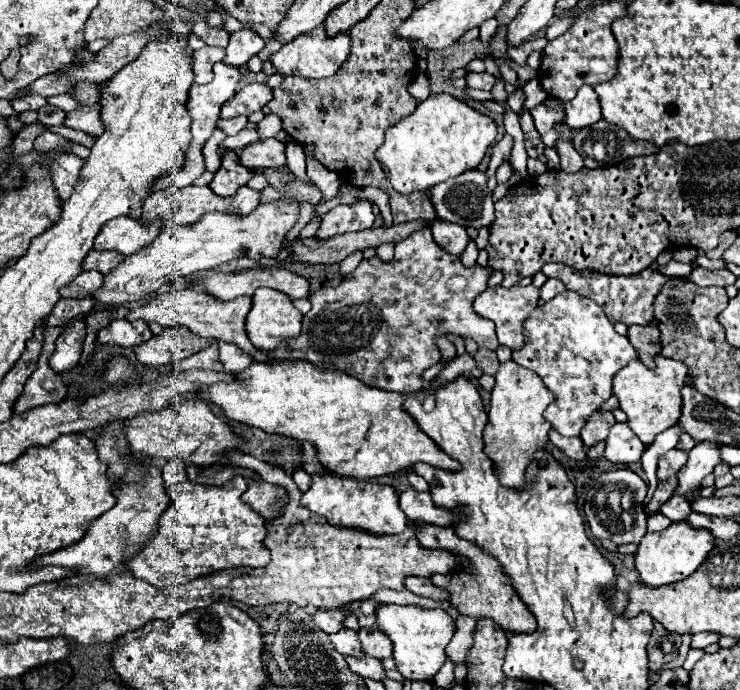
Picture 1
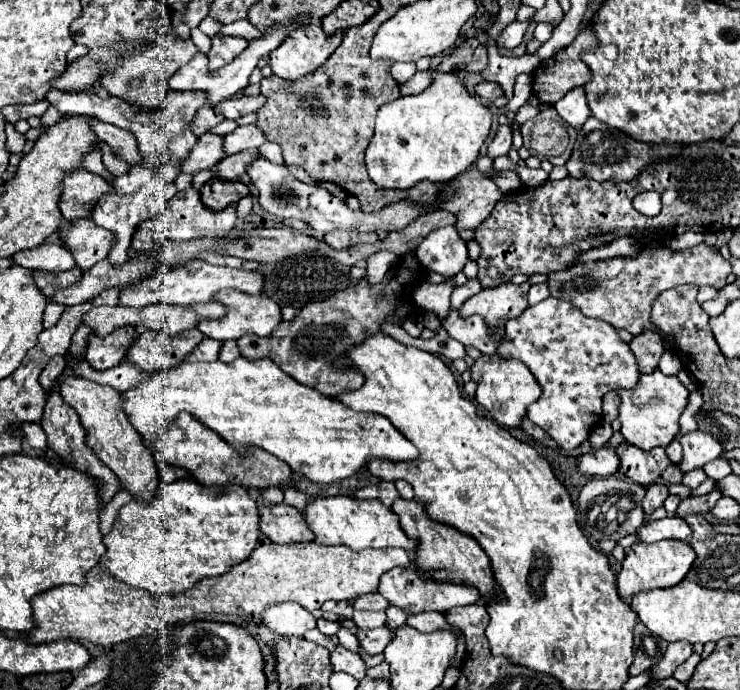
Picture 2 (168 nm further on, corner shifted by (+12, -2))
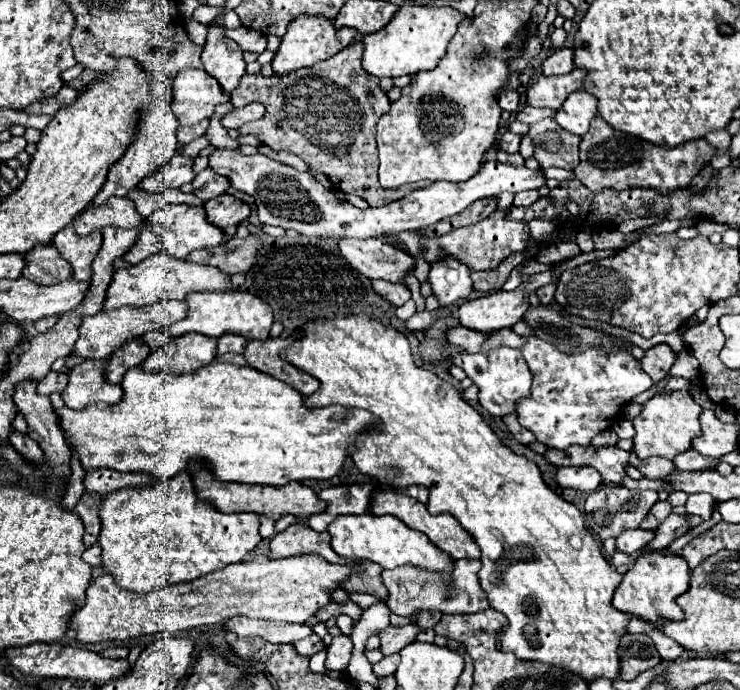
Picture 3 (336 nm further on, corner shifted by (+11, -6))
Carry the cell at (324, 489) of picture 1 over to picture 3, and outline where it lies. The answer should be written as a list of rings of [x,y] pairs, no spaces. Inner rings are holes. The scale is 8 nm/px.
[[[359,514],[359,516],[341,516],[337,518],[327,532],[331,534],[333,550],[343,558],[363,558],[373,560],[381,568],[397,568],[397,566],[417,566],[427,572],[449,572],[453,570],[453,558],[443,550],[437,550],[425,534],[415,532],[413,528],[405,526],[399,518],[393,516],[373,516],[373,514]]]

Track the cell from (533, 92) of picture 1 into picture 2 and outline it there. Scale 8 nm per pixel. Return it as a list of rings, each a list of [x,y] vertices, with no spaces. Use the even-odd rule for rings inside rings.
[[[502,124],[502,126],[498,126],[498,132],[496,132],[496,136],[492,138],[486,154],[488,154],[490,158],[502,156],[502,154],[508,154],[510,146],[512,146],[512,128],[510,128],[510,124]]]

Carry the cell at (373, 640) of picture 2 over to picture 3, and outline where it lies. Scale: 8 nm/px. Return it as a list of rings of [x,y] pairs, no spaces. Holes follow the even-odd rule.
[[[411,622],[411,624],[407,624],[407,626],[401,626],[401,628],[387,626],[385,630],[379,632],[381,652],[383,652],[385,656],[399,652],[401,648],[405,648],[407,644],[411,644],[411,642],[415,640],[415,636],[417,636],[419,630],[421,630],[421,628],[419,628],[415,622]]]

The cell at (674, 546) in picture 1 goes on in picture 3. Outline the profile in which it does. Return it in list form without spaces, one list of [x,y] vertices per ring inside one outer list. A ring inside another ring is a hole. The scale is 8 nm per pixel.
[[[663,552],[641,554],[633,568],[623,576],[621,586],[613,594],[613,606],[621,612],[629,612],[653,626],[663,626],[669,620],[683,620],[683,610],[679,610],[675,598],[685,594],[689,588],[689,566],[681,556],[671,556]]]

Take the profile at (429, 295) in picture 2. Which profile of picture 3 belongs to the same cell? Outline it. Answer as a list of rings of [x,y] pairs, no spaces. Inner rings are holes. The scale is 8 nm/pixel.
[[[499,346],[497,350],[489,350],[489,354],[461,352],[461,354],[457,354],[457,358],[453,358],[453,362],[457,366],[461,366],[467,372],[467,376],[479,386],[479,402],[493,416],[501,418],[505,414],[515,412],[515,402],[523,396],[529,396],[533,374],[531,374],[521,350]]]

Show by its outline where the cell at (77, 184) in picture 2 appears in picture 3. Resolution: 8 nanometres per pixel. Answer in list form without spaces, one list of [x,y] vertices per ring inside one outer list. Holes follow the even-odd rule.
[[[109,198],[105,206],[85,210],[73,220],[73,230],[79,236],[87,236],[93,230],[103,230],[105,226],[117,228],[137,228],[143,222],[143,216],[135,210],[135,204],[129,198]]]

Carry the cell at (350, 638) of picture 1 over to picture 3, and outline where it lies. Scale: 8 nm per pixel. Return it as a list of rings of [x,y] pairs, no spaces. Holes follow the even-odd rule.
[[[311,634],[311,636],[307,636],[307,638],[299,640],[299,642],[293,642],[293,646],[295,646],[295,650],[299,654],[307,654],[307,656],[313,656],[315,652],[325,650],[325,646],[321,644],[321,638],[315,636],[315,634]]]

